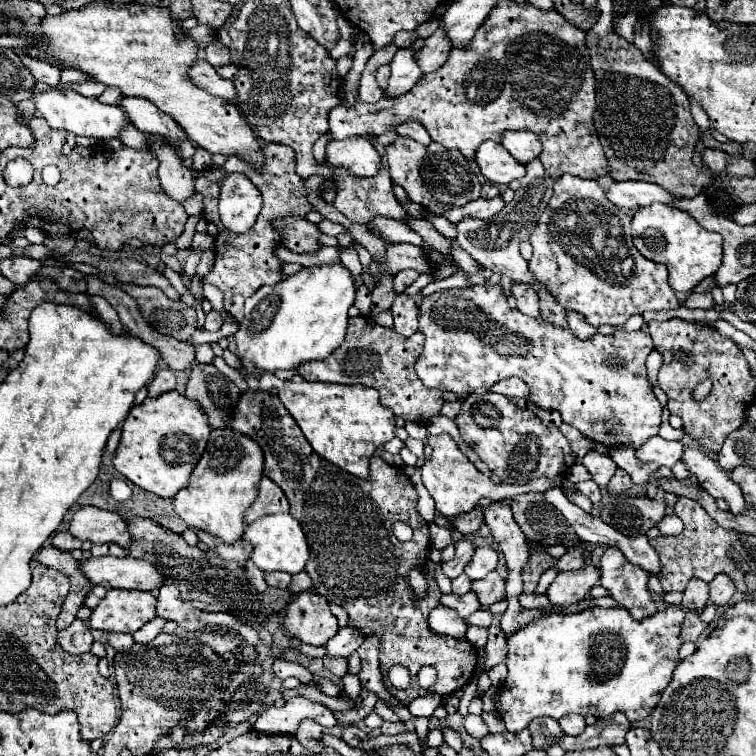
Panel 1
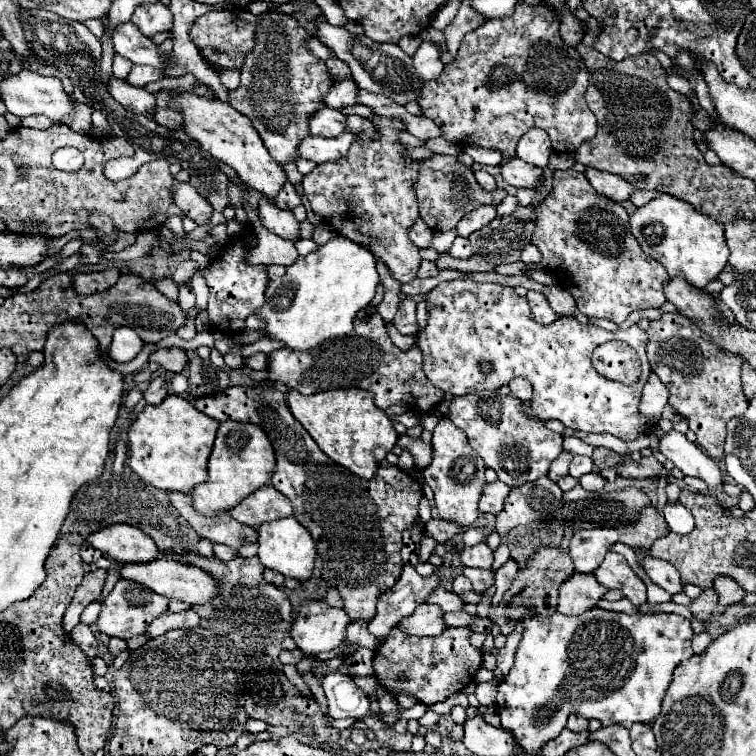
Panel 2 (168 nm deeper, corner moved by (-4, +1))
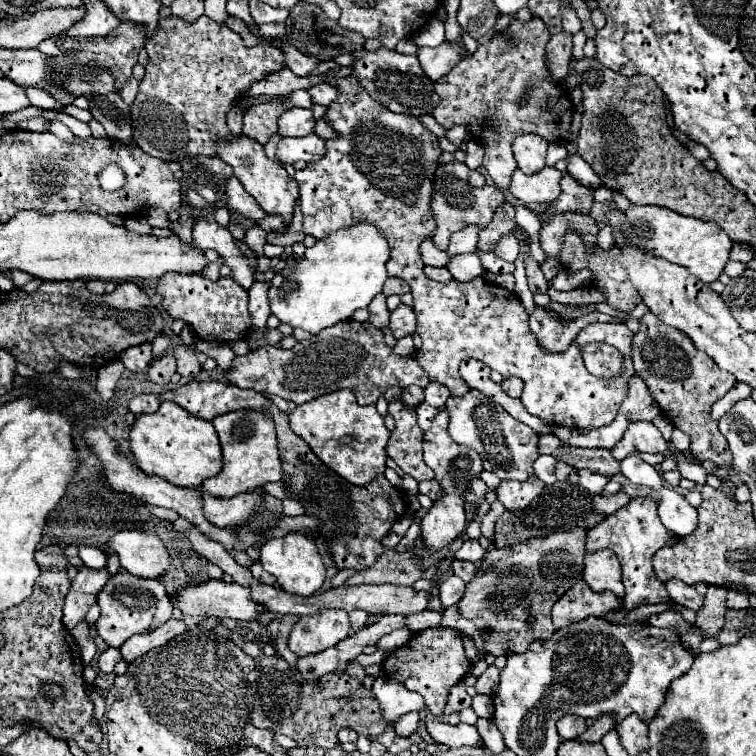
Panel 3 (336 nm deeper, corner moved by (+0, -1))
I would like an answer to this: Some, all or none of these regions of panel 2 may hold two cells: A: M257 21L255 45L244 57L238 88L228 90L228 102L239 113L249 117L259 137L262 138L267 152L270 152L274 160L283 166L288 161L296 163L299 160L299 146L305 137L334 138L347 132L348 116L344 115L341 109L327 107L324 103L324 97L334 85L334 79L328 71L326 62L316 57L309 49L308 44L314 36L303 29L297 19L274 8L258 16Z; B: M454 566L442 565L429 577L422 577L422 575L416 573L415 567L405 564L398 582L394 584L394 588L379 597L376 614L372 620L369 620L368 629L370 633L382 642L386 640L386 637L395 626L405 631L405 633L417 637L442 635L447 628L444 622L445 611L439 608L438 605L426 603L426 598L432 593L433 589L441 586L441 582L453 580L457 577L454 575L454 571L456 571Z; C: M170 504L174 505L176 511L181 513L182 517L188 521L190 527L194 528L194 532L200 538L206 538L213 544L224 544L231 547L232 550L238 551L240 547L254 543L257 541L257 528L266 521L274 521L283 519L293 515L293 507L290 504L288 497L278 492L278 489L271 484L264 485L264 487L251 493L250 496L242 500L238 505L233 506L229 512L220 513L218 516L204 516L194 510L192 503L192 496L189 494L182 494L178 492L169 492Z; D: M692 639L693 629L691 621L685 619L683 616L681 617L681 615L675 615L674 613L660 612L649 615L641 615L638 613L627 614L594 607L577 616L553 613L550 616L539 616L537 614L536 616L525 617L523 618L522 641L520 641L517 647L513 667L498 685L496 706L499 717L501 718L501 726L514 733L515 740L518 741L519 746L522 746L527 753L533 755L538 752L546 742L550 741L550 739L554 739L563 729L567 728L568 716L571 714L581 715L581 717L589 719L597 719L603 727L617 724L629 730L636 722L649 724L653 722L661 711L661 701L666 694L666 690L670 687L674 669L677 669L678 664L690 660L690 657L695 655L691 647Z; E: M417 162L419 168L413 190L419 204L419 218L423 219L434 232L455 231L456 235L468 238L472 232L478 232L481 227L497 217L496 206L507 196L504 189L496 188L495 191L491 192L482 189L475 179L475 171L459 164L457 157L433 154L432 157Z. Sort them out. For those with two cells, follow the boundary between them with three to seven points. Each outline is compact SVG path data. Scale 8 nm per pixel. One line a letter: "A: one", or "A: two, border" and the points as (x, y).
A: two, border (326, 106), (320, 108), (309, 119), (308, 128), (311, 135)
B: two, border (425, 603), (423, 602), (411, 614), (402, 618), (397, 625)
C: two, border (228, 513), (243, 524), (256, 528)
D: one
E: two, border (495, 206), (493, 204), (480, 204), (470, 210), (455, 225), (454, 230)

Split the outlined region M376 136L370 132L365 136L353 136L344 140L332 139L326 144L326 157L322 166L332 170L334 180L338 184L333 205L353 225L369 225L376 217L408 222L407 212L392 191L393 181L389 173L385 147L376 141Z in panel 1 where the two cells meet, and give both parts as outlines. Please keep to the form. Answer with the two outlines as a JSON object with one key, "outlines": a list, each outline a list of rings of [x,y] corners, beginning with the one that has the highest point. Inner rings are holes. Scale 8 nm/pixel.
{"outlines":[[[[370,132],[365,135],[365,138],[372,143],[374,149],[378,151],[379,158],[381,158],[381,168],[378,174],[368,178],[351,177],[351,174],[347,173],[347,170],[334,169],[334,167],[327,165],[325,162],[322,164],[322,166],[332,170],[335,177],[334,180],[338,184],[338,192],[333,202],[334,207],[353,225],[369,225],[372,223],[372,219],[376,217],[390,218],[391,220],[398,220],[398,222],[408,222],[407,212],[404,211],[404,208],[397,201],[392,191],[393,181],[389,173],[385,147],[376,141],[376,136],[376,134]]],[[[365,136],[330,140],[326,144],[325,163],[334,169],[347,170],[351,177],[368,178],[378,174],[381,158]]]]}

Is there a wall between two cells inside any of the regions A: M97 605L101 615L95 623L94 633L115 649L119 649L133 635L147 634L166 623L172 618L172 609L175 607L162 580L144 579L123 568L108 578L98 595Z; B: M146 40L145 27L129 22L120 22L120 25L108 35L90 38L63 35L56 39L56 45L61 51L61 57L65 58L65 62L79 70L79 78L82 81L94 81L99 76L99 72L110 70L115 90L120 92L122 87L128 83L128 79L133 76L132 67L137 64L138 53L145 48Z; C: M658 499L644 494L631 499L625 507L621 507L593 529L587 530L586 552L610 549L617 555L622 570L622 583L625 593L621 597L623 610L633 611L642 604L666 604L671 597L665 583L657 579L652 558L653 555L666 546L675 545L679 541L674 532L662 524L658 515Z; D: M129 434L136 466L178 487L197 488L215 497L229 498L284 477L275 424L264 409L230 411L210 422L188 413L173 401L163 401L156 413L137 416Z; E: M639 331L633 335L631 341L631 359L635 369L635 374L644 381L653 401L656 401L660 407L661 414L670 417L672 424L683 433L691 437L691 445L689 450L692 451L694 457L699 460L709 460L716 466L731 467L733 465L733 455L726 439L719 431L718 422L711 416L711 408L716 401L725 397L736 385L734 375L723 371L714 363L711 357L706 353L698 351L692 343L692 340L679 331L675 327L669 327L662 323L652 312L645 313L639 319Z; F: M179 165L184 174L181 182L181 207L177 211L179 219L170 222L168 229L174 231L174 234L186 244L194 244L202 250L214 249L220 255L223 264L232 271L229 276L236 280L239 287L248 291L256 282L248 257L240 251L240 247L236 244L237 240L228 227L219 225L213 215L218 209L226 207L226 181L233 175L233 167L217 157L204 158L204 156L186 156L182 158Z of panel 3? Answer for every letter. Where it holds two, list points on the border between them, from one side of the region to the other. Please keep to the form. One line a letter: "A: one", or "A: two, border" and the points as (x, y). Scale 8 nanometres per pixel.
A: one
B: one
C: one
D: two, border (211, 421), (221, 448), (222, 468), (214, 476), (206, 478), (201, 483), (200, 488)
E: one
F: two, border (212, 214), (203, 216), (193, 225), (191, 230), (193, 243)

